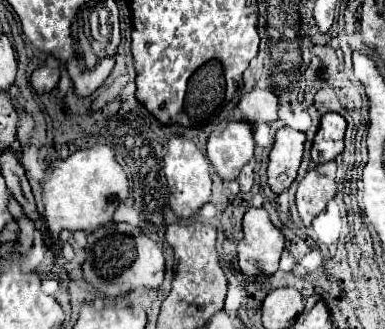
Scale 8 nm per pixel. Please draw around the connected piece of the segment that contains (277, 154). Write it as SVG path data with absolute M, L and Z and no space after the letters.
M280 127L276 131L268 163L268 183L274 193L282 193L296 179L296 171L302 163L304 139L306 135L292 127Z

